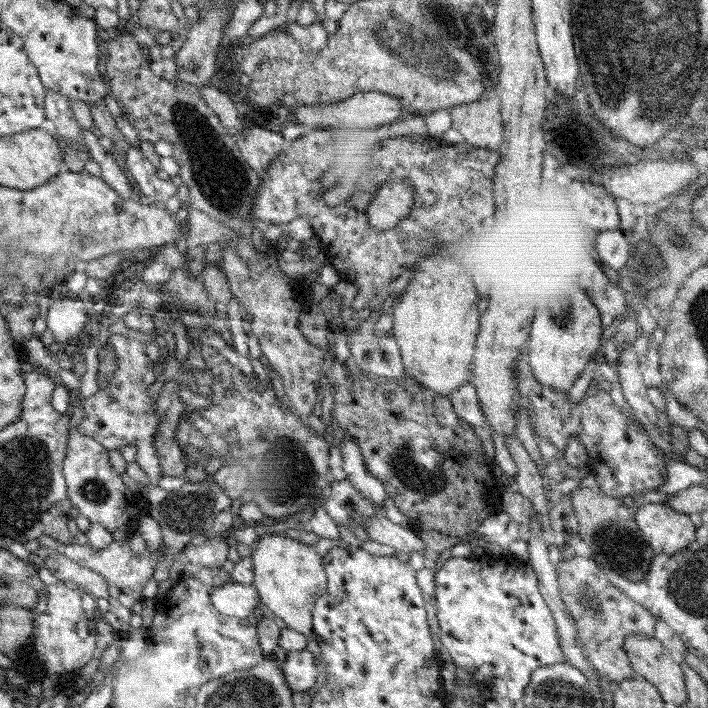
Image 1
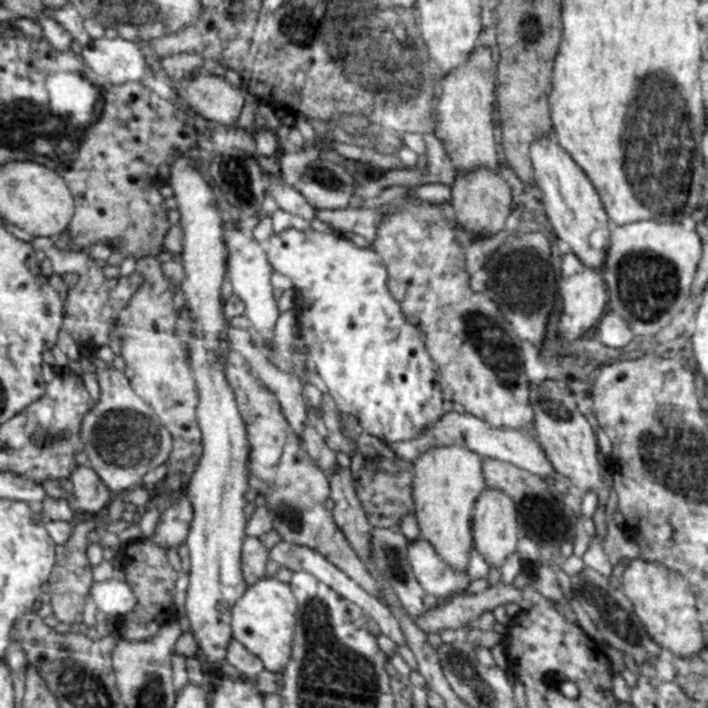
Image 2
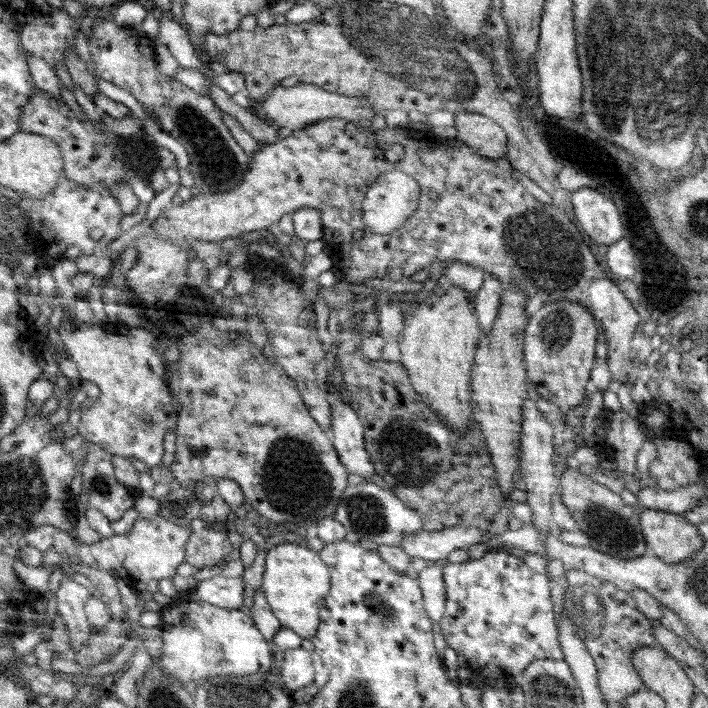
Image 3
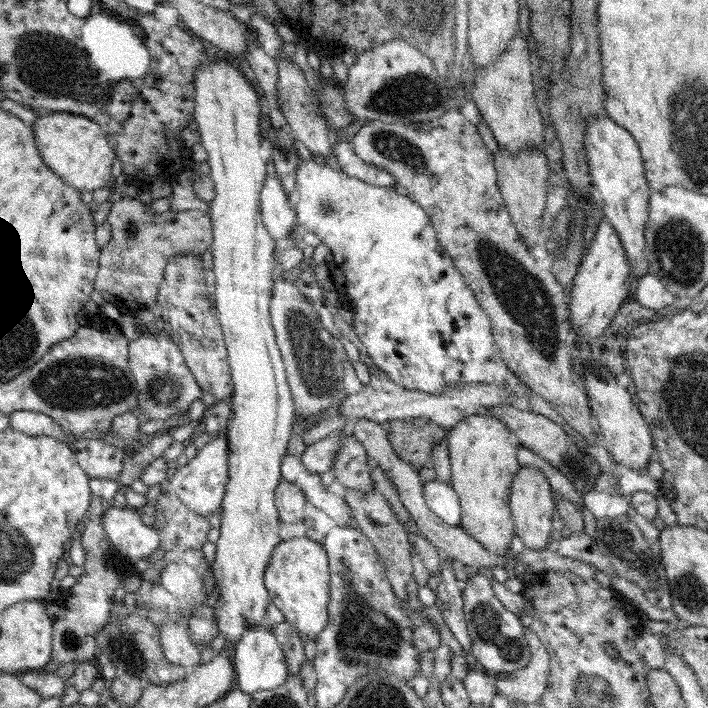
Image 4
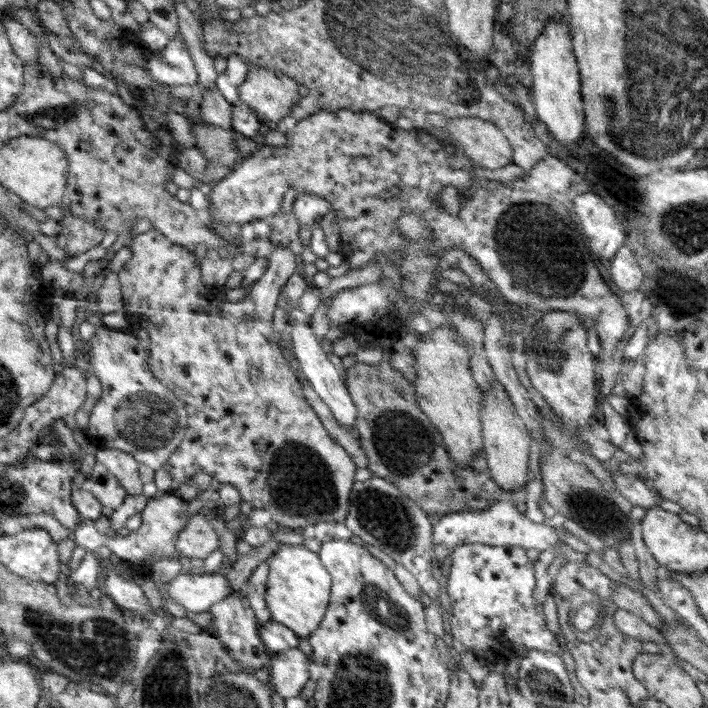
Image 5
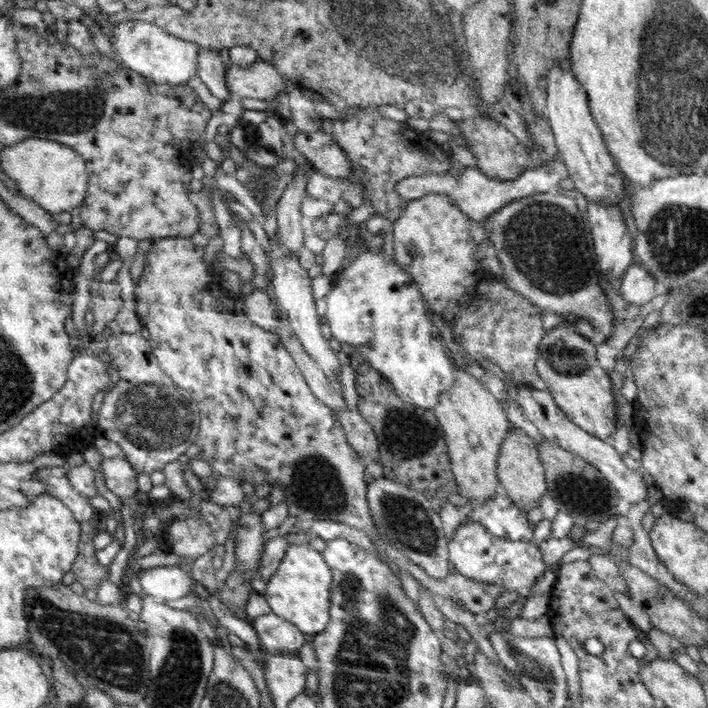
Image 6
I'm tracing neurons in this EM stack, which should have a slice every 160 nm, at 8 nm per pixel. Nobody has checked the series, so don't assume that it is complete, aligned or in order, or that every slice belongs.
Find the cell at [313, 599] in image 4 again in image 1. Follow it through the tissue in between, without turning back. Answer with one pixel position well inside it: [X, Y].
[289, 575]

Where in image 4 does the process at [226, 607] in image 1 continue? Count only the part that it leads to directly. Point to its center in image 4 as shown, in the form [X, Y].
[129, 536]

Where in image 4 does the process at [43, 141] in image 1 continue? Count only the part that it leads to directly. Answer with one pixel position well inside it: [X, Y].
[74, 147]

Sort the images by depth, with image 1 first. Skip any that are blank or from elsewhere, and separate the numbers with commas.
1, 3, 5, 6, 2, 4

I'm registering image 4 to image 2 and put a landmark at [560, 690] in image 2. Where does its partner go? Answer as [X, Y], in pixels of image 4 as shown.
[590, 648]

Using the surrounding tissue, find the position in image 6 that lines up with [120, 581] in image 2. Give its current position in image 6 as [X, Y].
[154, 558]

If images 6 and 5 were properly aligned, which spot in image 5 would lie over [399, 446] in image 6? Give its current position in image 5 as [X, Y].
[392, 447]

